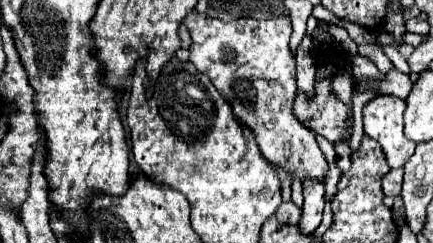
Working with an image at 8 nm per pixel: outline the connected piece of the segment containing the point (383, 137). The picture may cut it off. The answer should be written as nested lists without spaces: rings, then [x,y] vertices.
[[[377,96],[363,110],[365,136],[377,140],[391,168],[401,168],[413,156],[415,144],[403,134],[405,100],[397,96]]]

